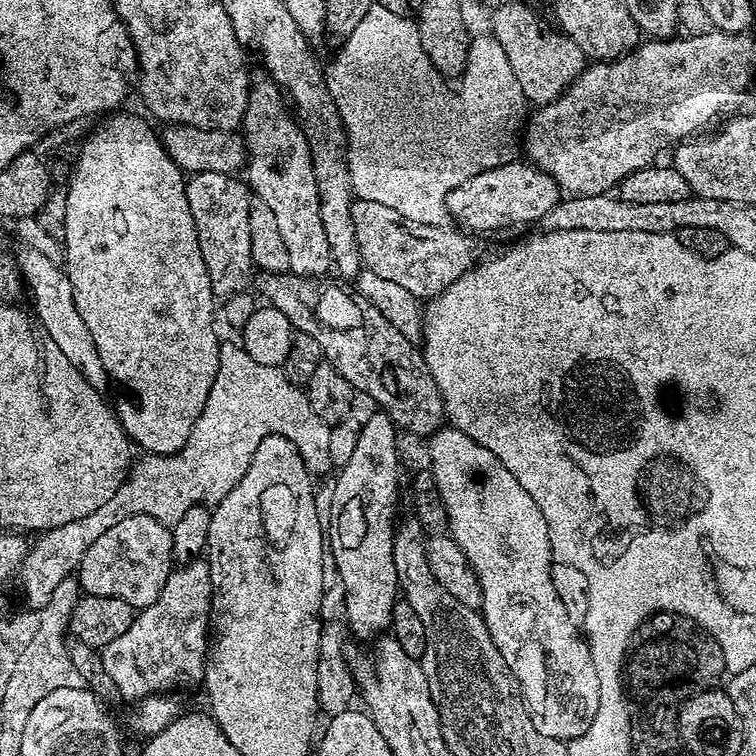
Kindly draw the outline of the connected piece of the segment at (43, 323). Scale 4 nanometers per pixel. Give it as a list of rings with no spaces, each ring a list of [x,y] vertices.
[[[21,247],[15,253],[16,267],[23,276],[26,292],[32,295],[32,308],[35,319],[41,328],[45,328],[54,338],[58,350],[66,354],[66,359],[74,362],[74,366],[90,382],[90,386],[104,390],[110,384],[108,372],[102,366],[102,358],[98,358],[98,346],[94,346],[94,338],[90,336],[90,330],[86,330],[86,322],[82,322],[82,314],[74,304],[74,290],[70,286],[70,278],[67,271],[61,265],[56,264],[37,250]]]

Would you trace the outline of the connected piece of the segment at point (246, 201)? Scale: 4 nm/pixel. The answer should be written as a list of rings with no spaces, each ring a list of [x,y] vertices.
[[[197,172],[186,180],[186,202],[190,204],[190,214],[194,214],[194,230],[198,230],[202,262],[206,262],[212,294],[217,298],[245,291],[254,273],[250,254],[250,210],[254,200],[247,183],[236,179],[240,178],[226,172]]]

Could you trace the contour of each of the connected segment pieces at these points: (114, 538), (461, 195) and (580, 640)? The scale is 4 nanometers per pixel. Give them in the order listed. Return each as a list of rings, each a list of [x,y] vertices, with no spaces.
[[[134,514],[122,518],[118,526],[110,526],[110,530],[101,534],[94,541],[94,546],[86,550],[80,559],[78,579],[87,595],[122,598],[122,602],[129,604],[133,610],[139,610],[159,598],[173,567],[171,527],[146,514]]]
[[[531,162],[499,164],[482,174],[474,174],[450,193],[447,211],[456,215],[455,223],[469,233],[496,232],[499,228],[516,228],[519,224],[543,221],[552,207],[559,204],[562,193],[550,174]]]
[[[451,426],[442,427],[430,437],[427,444],[428,460],[432,463],[429,464],[430,470],[434,474],[434,482],[438,482],[438,494],[442,494],[442,502],[446,502],[448,532],[452,540],[458,542],[462,554],[466,554],[466,558],[482,586],[482,602],[479,611],[490,630],[490,638],[494,638],[494,646],[498,646],[498,650],[506,658],[506,666],[510,666],[510,670],[518,682],[520,693],[524,699],[524,708],[528,711],[530,722],[534,722],[538,734],[546,734],[546,738],[565,738],[570,742],[577,740],[580,735],[586,734],[586,730],[592,721],[592,714],[598,710],[598,694],[600,693],[598,690],[598,670],[594,670],[592,665],[593,649],[589,647],[587,639],[581,635],[581,629],[577,625],[570,624],[566,618],[566,610],[560,608],[562,601],[558,598],[558,590],[554,590],[554,582],[552,581],[554,561],[552,547],[550,546],[550,534],[546,526],[546,518],[542,514],[542,510],[538,510],[538,502],[534,502],[534,498],[530,498],[530,494],[526,494],[526,490],[522,490],[522,482],[518,482],[518,478],[514,478],[514,474],[510,474],[510,470],[506,470],[506,466],[502,466],[502,462],[493,452],[486,450],[486,446],[474,442],[474,438],[462,434],[462,430]]]

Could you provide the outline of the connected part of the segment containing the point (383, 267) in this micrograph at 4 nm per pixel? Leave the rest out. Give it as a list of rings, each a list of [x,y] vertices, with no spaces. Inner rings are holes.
[[[359,198],[353,199],[352,213],[363,267],[410,290],[421,301],[445,292],[477,263],[475,239],[459,227],[444,229],[439,223],[423,224],[398,214],[391,206],[382,206],[382,202]]]

